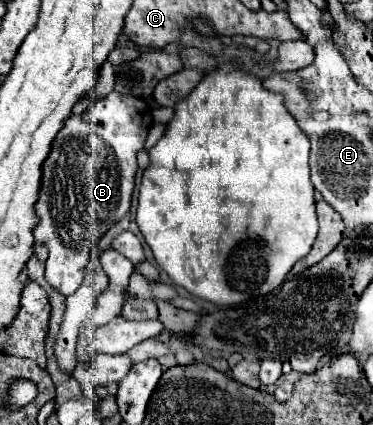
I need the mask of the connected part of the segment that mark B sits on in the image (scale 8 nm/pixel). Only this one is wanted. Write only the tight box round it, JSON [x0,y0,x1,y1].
[34,91,152,293]

